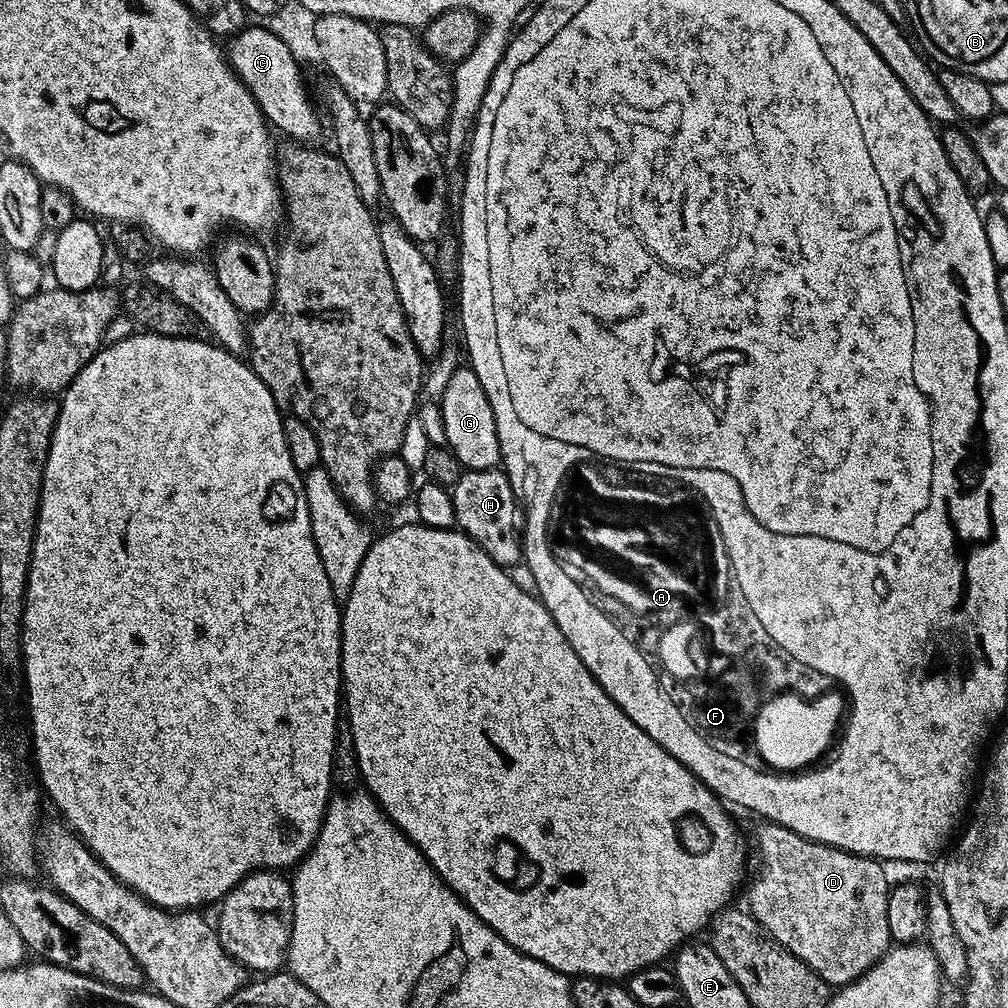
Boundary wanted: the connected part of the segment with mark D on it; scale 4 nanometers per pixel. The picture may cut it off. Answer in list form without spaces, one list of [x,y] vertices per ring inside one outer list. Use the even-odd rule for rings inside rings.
[[[771,822],[757,824],[760,824],[756,828],[756,848],[760,851],[760,869],[756,872],[756,881],[748,888],[747,911],[752,914],[769,936],[775,939],[785,950],[789,951],[790,954],[796,955],[806,964],[809,970],[816,972],[829,986],[853,984],[859,976],[866,975],[884,957],[884,953],[888,951],[893,943],[886,916],[890,881],[888,882],[888,876],[884,873],[885,865],[870,856],[859,856],[857,852],[847,852],[829,844],[819,844],[817,840],[806,840],[797,832],[791,832],[789,828],[783,828],[780,824]]]

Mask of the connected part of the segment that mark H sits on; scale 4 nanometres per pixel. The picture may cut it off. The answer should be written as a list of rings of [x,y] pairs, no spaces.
[[[499,467],[464,470],[450,491],[456,515],[455,527],[469,536],[477,548],[481,548],[501,568],[507,570],[510,565],[521,563],[524,514],[507,471]]]

